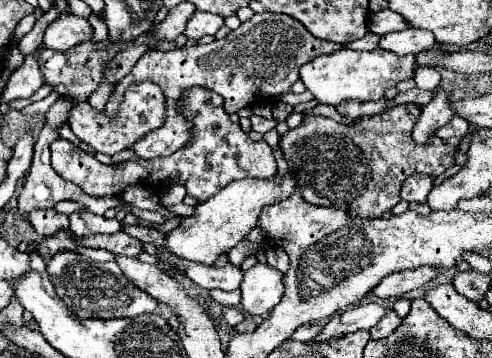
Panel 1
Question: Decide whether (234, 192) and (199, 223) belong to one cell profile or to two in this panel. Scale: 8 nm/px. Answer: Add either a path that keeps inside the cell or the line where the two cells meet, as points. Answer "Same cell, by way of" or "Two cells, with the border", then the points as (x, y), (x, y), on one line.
Same cell, by way of (218, 209)

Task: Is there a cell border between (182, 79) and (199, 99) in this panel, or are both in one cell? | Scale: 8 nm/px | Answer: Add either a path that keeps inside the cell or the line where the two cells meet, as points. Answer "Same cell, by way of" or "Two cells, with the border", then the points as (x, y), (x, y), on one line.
Two cells, with the border (186, 97), (188, 92), (194, 88), (203, 88), (217, 93), (218, 96), (222, 97), (222, 108), (225, 108), (225, 111), (229, 114)

